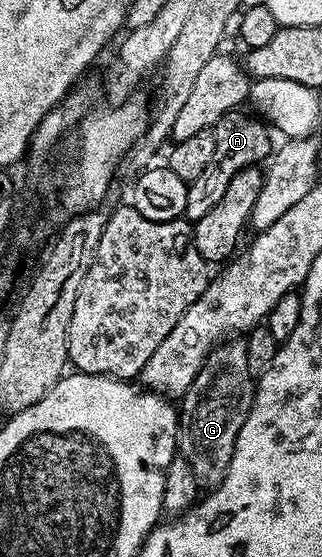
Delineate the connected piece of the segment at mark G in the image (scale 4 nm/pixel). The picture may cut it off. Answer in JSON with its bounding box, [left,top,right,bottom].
[179,338,255,489]

